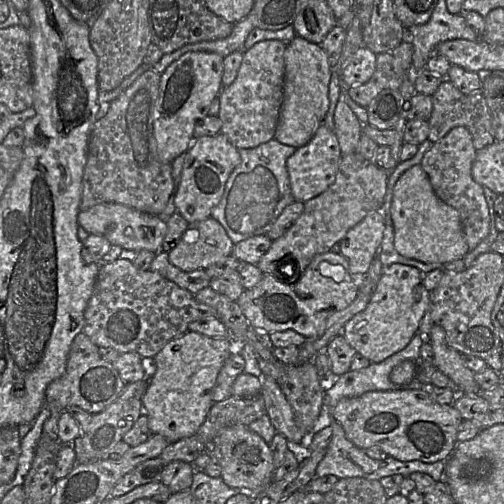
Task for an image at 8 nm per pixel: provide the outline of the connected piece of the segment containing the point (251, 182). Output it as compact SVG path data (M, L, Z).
M274 138L254 148L238 149L241 162L230 173L222 198L211 213L234 244L266 235L285 207L294 202L286 161L296 149Z

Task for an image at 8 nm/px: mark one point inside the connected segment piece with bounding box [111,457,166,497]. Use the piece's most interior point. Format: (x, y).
(150, 470)

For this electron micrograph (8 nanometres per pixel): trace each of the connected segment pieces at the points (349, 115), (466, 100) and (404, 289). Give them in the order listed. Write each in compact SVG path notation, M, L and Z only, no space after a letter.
M340 97L334 112L334 133L338 138L342 155L358 151L363 124Z
M445 78L432 95L432 103L433 110L428 120L430 126L428 140L432 143L439 141L458 126L466 127L469 130L476 150L491 145L496 141L492 133L492 112L482 91L464 94L450 80Z
M391 264L384 267L367 307L344 326L342 334L357 353L371 363L380 363L403 350L418 333L430 301L430 292L423 284L423 273L416 267Z

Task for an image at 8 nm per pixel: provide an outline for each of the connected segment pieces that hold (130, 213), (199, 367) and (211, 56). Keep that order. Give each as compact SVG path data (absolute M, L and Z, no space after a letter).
M101 203L82 210L78 213L77 221L89 234L103 236L111 245L136 253L140 250L159 252L167 232L166 222L158 216L142 213L118 203Z
M187 331L169 341L147 368L149 380L142 397L143 412L148 417L152 434L159 434L170 443L197 432L212 405L212 391L220 370L238 344L230 338L213 338Z
M187 52L173 61L160 75L159 96L154 110L153 134L157 157L171 164L182 153L187 153L193 142L196 123L209 111L213 99L222 87L223 57L214 52Z

